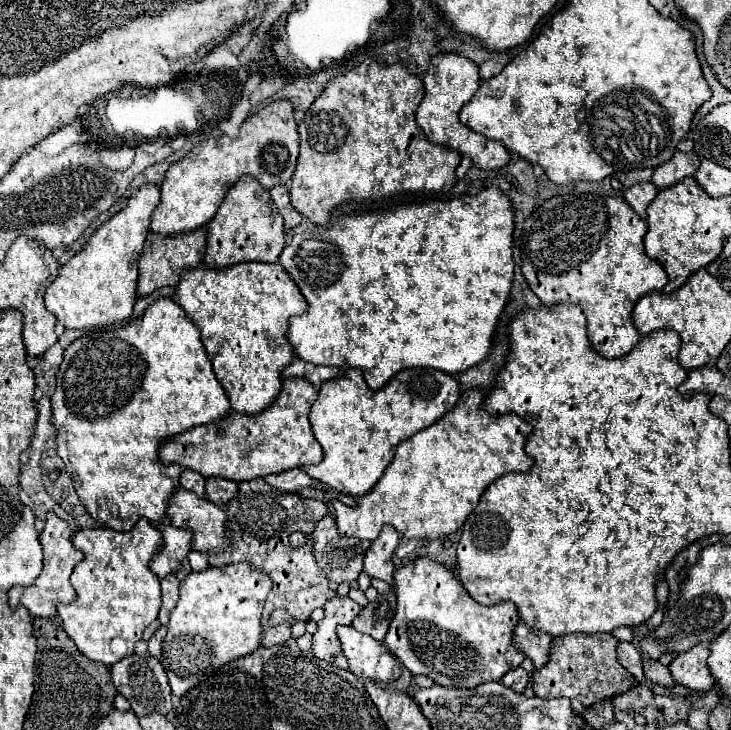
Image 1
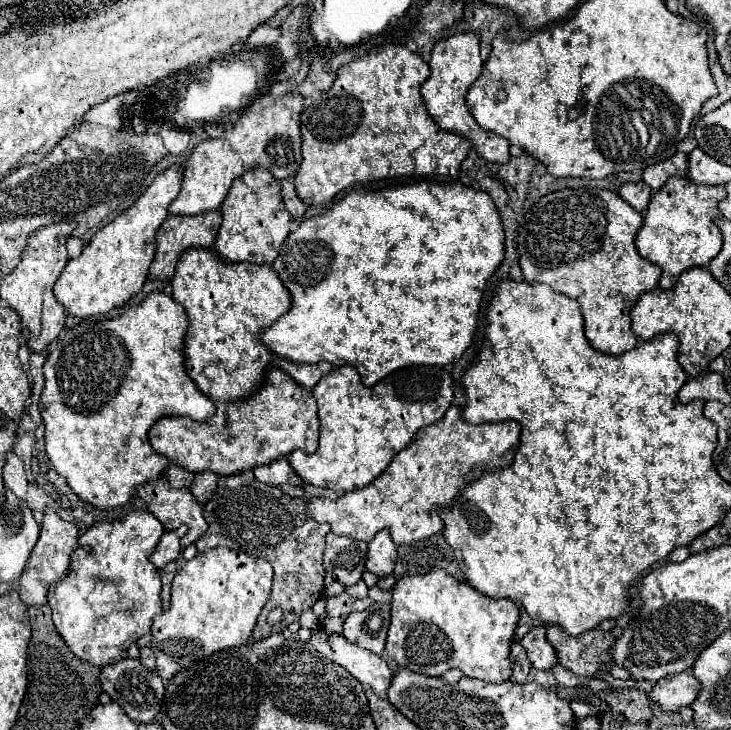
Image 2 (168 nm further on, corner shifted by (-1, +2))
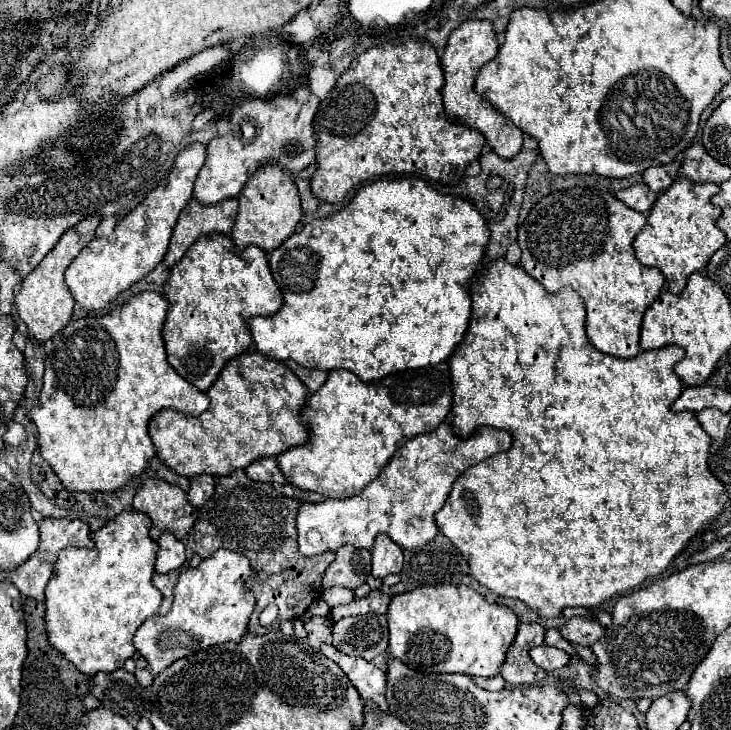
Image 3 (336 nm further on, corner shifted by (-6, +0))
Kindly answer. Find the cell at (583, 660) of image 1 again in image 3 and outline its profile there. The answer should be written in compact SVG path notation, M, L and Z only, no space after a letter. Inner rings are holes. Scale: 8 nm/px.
M572 617L560 627L560 635L564 639L568 639L570 643L576 643L582 647L592 647L596 643L596 639L602 639L604 627L600 627L598 621Z

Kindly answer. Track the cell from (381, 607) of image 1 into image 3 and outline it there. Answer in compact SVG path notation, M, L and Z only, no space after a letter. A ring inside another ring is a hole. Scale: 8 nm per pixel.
M358 615L342 617L332 627L334 641L342 653L372 661L386 653L388 647L388 623L386 615Z

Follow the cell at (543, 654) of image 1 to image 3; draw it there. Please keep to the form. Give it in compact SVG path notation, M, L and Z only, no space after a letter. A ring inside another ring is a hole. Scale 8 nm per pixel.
M538 645L538 647L532 647L530 651L530 657L532 661L542 667L544 671L556 671L556 669L562 669L570 657L566 651L562 649L556 649L556 647L548 647L548 645Z

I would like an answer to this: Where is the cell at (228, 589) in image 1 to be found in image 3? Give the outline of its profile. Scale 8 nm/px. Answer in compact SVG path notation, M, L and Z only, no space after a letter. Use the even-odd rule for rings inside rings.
M218 549L214 551L208 559L204 559L198 567L188 567L184 575L180 575L176 587L174 587L174 603L168 615L152 615L148 617L136 631L134 635L134 645L138 653L148 661L148 667L154 675L170 667L174 661L192 655L196 649L208 649L214 645L222 645L228 641L240 643L242 637L248 631L248 619L254 611L256 597L254 593L246 587L246 581L254 575L254 569L250 561L244 555L238 555L236 551L228 549Z

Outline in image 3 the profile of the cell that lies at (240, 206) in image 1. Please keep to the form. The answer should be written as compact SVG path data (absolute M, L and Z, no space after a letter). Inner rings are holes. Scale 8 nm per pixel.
M276 165L258 167L252 179L248 179L242 193L238 195L238 203L240 203L238 215L236 215L236 223L232 227L230 237L240 251L246 249L248 245L256 245L262 251L278 249L294 233L296 223L302 217L296 183L292 175L288 175Z

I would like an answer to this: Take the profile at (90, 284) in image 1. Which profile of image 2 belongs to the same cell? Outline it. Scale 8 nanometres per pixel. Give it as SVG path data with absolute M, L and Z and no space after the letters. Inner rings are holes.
M171 165L155 177L151 187L117 219L99 229L83 253L69 259L55 283L55 297L63 303L65 311L75 317L105 315L115 307L121 307L129 297L133 297L145 283L149 265L155 255L155 235L159 225L167 219L167 207L175 201L181 191L183 167Z

